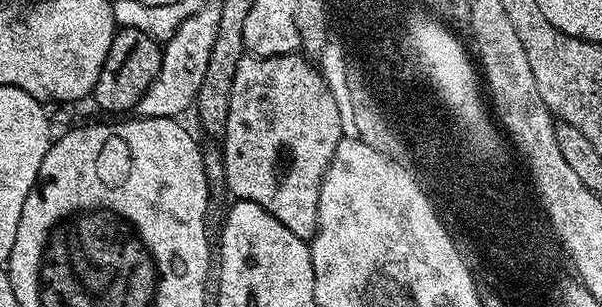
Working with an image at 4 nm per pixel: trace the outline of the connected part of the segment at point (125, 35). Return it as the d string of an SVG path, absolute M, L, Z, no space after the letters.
M119 29L115 34L113 43L109 47L109 55L103 64L103 70L99 76L99 81L95 84L95 92L93 101L96 101L101 108L107 113L121 113L117 115L127 115L127 113L138 106L142 95L152 83L157 80L162 67L163 50L160 42L154 41L149 35L145 35L141 31L133 31L132 29Z

